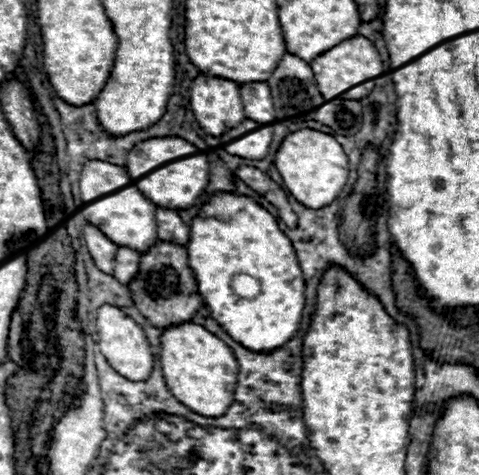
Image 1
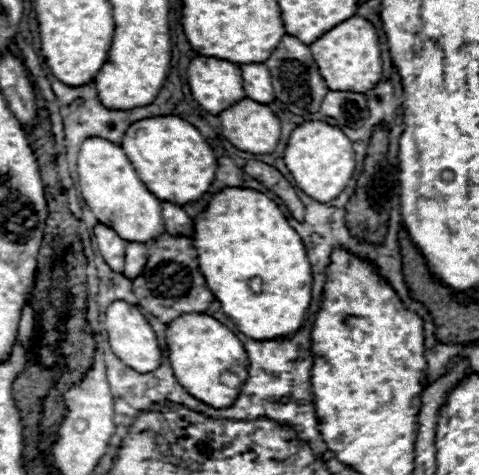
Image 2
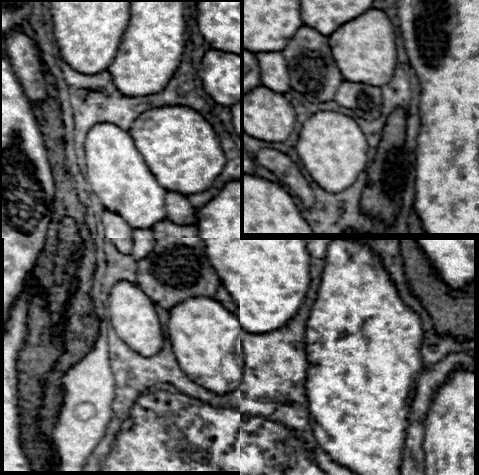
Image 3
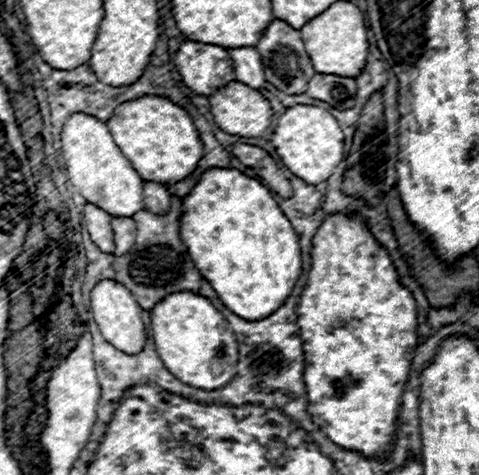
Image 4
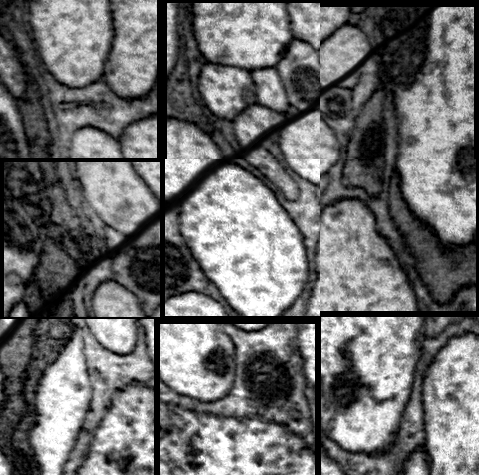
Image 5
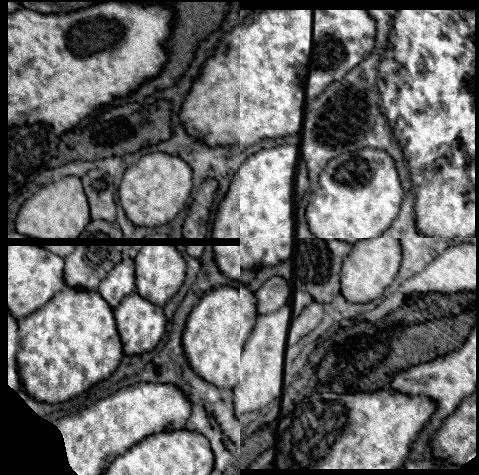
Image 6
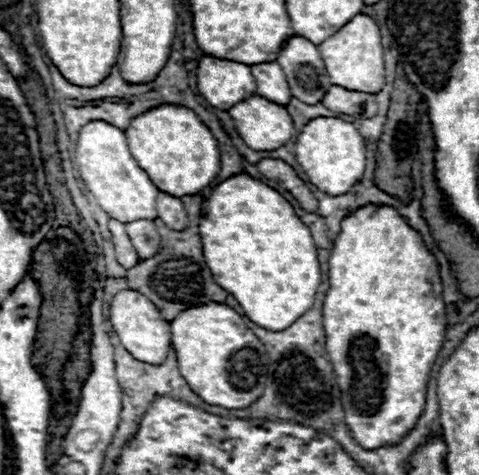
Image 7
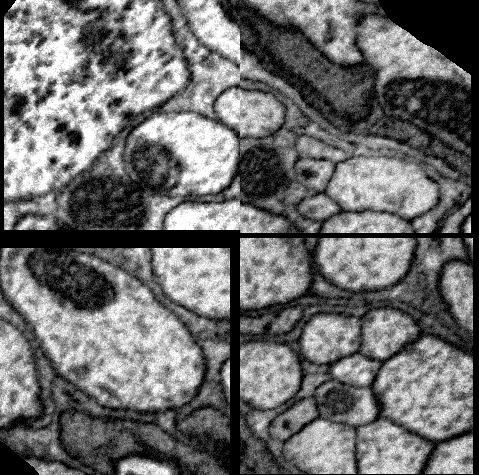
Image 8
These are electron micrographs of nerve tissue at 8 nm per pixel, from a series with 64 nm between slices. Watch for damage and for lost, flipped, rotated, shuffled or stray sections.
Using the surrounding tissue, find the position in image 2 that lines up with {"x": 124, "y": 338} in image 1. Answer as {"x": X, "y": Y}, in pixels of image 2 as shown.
{"x": 135, "y": 335}

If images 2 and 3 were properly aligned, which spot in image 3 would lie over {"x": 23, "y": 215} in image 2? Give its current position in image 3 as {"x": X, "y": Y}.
{"x": 32, "y": 203}

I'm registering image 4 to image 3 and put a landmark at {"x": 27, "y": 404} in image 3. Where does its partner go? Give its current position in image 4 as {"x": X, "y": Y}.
{"x": 15, "y": 410}

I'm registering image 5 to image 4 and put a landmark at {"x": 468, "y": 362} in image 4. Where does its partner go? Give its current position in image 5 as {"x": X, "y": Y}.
{"x": 475, "y": 370}

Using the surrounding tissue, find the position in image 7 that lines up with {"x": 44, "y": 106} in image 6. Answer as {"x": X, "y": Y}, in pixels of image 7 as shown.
{"x": 456, "y": 98}

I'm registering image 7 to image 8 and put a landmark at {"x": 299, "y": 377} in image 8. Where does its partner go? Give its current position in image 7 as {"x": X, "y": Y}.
{"x": 311, "y": 121}

